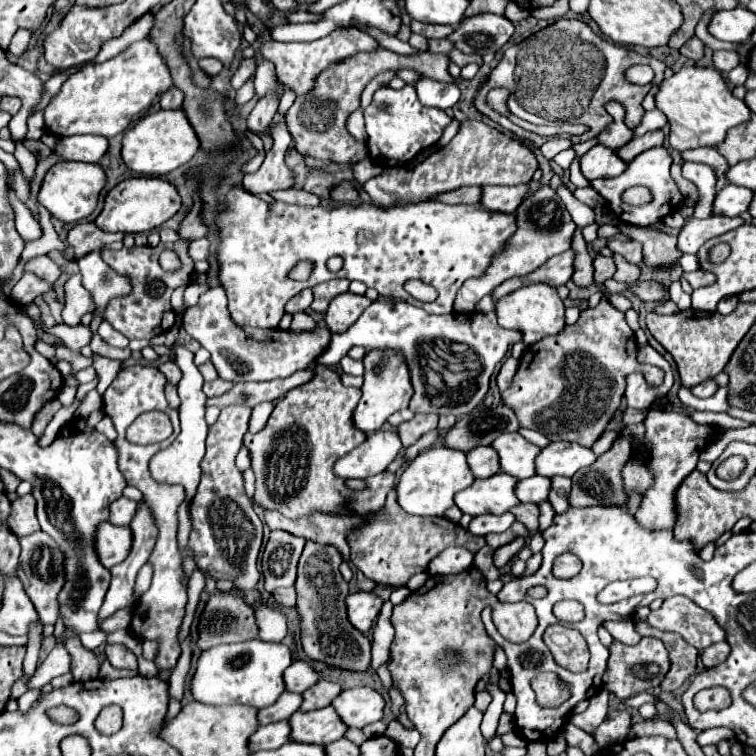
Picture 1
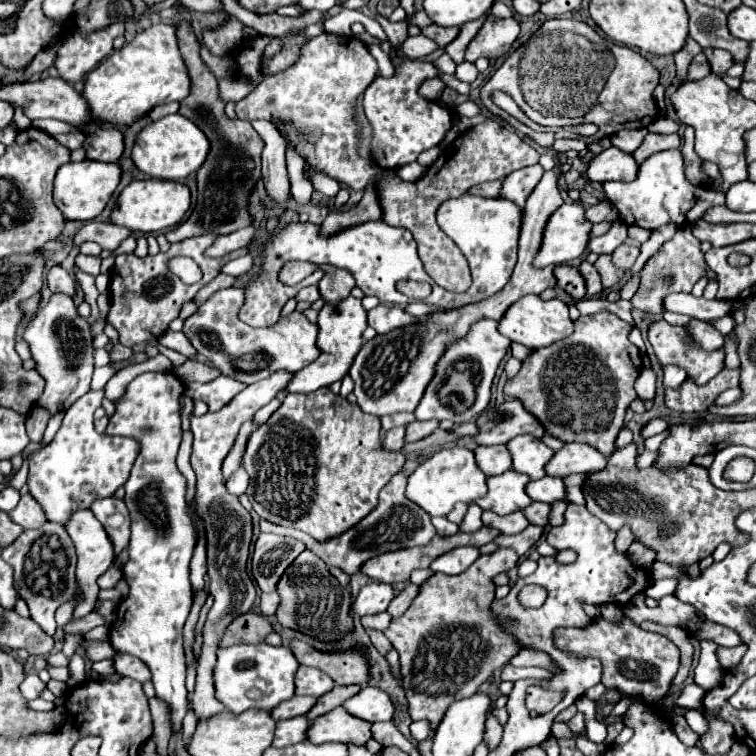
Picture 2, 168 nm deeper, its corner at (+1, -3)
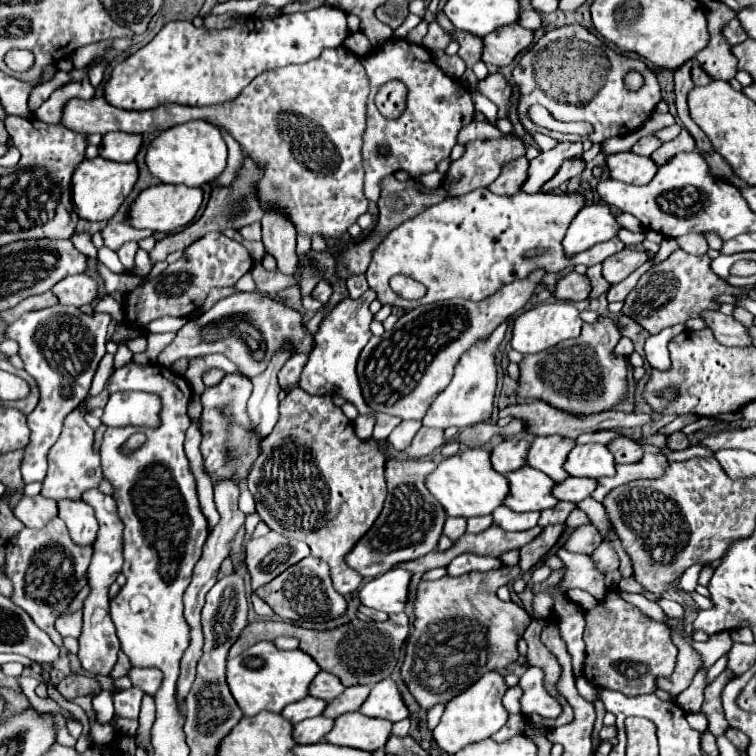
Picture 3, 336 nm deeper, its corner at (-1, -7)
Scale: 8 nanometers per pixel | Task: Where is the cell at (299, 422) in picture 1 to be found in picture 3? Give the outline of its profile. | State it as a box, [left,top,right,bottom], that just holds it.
[246,385,386,593]

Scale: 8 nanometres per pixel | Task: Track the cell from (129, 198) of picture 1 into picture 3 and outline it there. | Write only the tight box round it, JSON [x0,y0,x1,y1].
[130,185,202,233]

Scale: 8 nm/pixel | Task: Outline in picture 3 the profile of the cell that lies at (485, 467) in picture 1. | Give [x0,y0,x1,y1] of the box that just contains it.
[492,439,530,473]

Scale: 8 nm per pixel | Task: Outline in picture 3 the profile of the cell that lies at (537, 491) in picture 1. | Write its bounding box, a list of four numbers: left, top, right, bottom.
[554,477,598,503]

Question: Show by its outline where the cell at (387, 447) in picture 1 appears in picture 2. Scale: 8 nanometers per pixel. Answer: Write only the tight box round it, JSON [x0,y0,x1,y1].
[382,427,404,451]

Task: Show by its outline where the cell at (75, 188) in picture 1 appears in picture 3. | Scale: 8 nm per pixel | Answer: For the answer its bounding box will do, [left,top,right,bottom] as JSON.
[72,157,138,221]

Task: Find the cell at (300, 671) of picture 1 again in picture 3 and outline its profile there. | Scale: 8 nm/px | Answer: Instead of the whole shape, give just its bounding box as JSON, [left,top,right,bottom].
[310,671,344,701]

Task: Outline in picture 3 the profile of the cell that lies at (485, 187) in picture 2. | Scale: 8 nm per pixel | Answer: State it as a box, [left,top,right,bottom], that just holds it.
[490,159,528,195]

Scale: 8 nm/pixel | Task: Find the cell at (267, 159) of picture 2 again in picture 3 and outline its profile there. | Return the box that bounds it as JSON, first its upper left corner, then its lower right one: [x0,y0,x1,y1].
[262,211,298,275]

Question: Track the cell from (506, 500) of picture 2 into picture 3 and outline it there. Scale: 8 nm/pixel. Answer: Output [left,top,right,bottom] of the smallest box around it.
[504,467,558,511]

